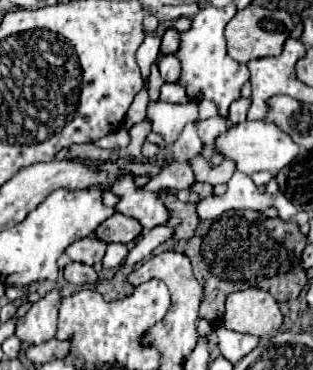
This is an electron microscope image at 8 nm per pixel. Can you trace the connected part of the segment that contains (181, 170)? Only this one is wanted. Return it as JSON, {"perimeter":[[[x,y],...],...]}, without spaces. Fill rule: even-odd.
{"perimeter":[[[173,162],[171,166],[163,168],[155,178],[151,178],[141,188],[149,190],[149,192],[159,192],[163,188],[169,188],[169,190],[177,192],[177,190],[191,188],[193,182],[195,182],[195,174],[193,174],[191,166],[187,162]]]}

